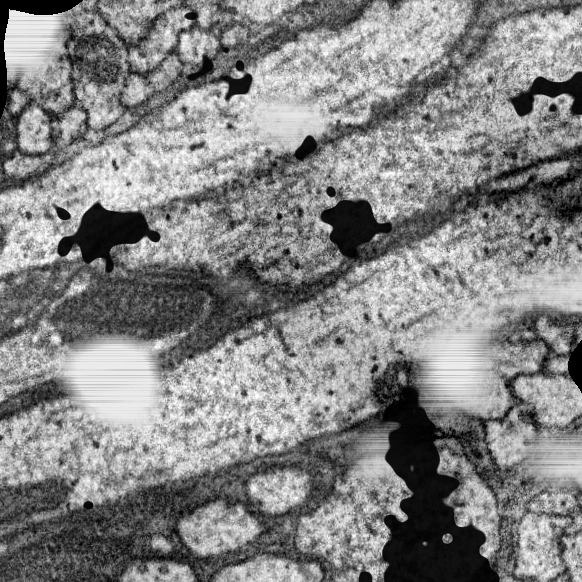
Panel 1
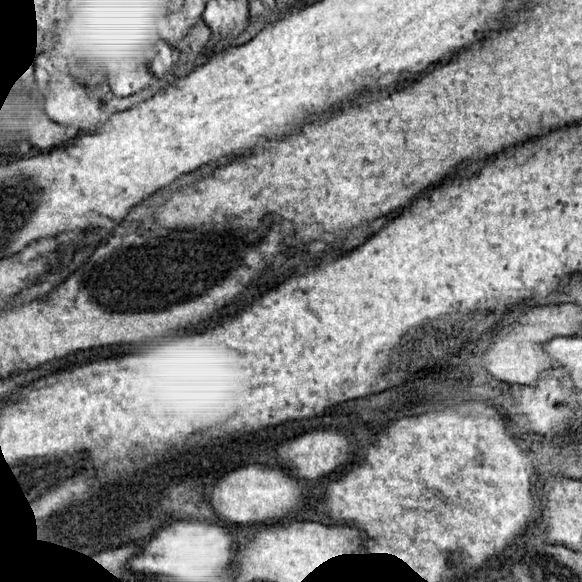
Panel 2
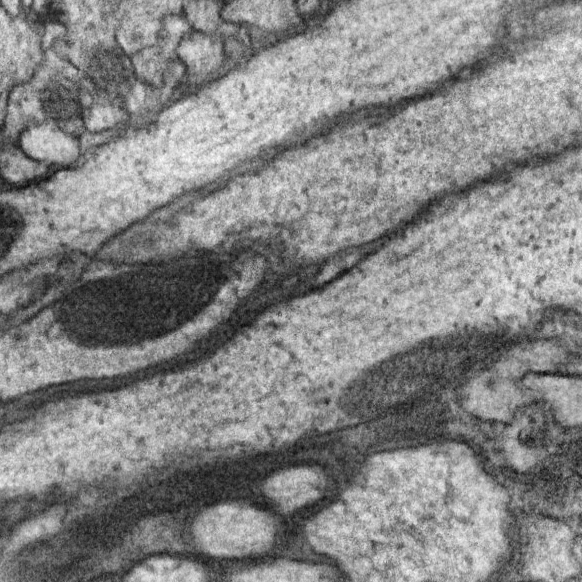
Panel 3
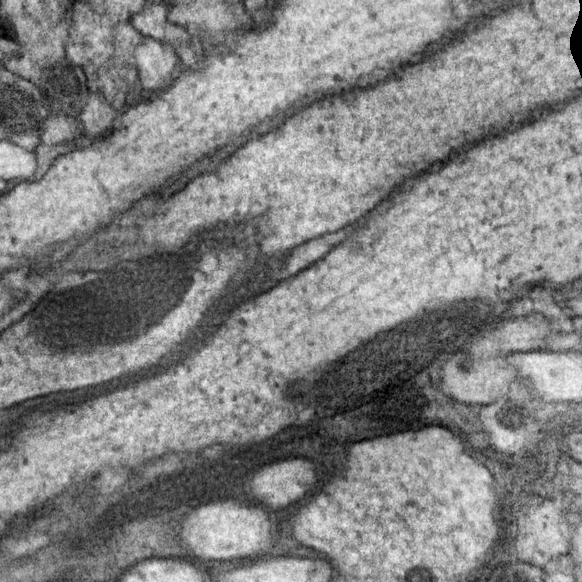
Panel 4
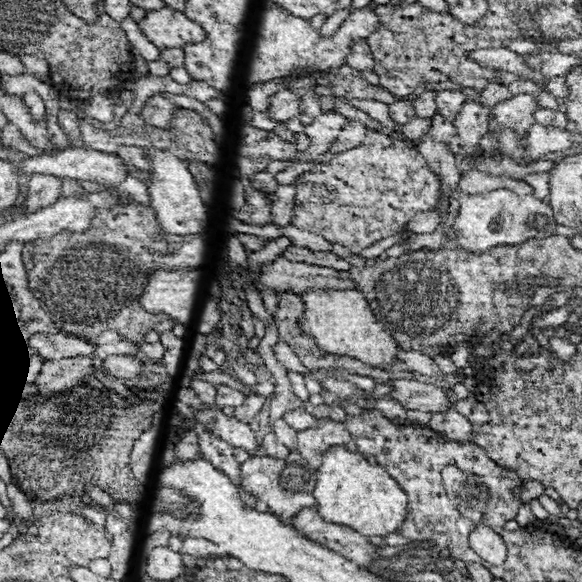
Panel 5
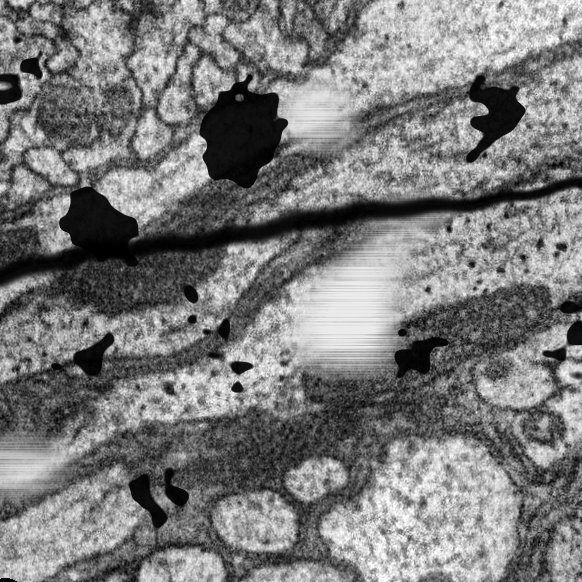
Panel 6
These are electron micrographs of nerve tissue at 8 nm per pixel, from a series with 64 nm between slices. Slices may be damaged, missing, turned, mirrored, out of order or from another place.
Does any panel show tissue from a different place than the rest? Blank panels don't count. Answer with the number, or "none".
5

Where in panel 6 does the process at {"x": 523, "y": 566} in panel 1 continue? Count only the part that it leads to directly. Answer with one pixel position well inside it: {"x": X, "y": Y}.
{"x": 568, "y": 555}

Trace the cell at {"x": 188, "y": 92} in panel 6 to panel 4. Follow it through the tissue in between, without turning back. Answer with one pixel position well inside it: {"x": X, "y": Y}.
{"x": 107, "y": 79}

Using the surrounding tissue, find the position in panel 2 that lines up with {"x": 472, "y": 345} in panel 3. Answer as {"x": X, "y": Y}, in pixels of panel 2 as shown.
{"x": 500, "y": 309}

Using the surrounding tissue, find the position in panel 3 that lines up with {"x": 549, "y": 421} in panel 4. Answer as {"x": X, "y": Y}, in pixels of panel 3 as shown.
{"x": 571, "y": 445}

